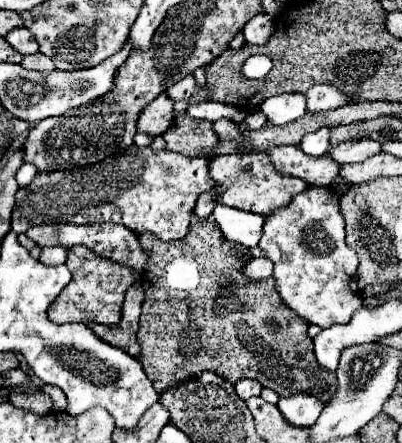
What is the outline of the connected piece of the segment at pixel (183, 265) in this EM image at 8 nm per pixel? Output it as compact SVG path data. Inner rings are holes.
M193 216L189 234L181 240L163 242L157 240L151 232L145 232L139 236L139 242L147 250L149 262L141 278L145 302L141 310L141 328L137 332L137 340L141 344L141 354L137 356L137 360L153 382L157 394L209 370L231 384L241 378L253 378L263 388L269 388L279 396L309 392L323 404L331 400L331 394L335 394L337 390L337 378L333 372L321 368L315 360L313 340L307 336L309 324L283 304L279 292L275 290L273 278L251 282L243 276L241 266L245 262L237 258L237 254L245 252L245 248L223 240L223 234L219 234L213 216L209 216L207 220ZM211 256L231 256L231 260L235 260L235 268L227 272L227 268L219 268L219 264L215 264L215 272L207 276L207 260L211 260Z

